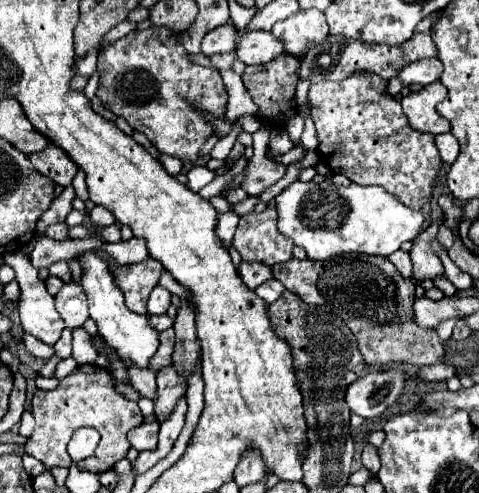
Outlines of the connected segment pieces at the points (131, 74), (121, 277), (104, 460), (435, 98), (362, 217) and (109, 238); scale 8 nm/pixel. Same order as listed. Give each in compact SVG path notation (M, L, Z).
M151 26L101 46L97 98L115 116L125 118L133 130L145 134L161 154L195 162L201 146L211 136L211 126L193 106L199 102L199 108L221 116L227 110L227 90L215 68L195 64L185 48L177 44L177 32Z
M143 260L139 264L113 264L113 276L125 296L125 304L131 312L145 314L149 292L157 286L163 268L157 260Z
M91 364L77 366L69 376L59 382L55 390L35 390L31 398L31 412L35 416L35 430L25 442L25 454L37 458L47 470L55 466L69 468L73 460L67 454L67 444L73 432L81 426L91 426L101 432L101 442L93 456L79 462L79 468L95 474L107 472L115 466L115 462L127 456L125 434L143 422L137 402L131 402L117 392L115 380L109 370Z
M441 82L423 86L421 90L411 90L401 98L403 112L409 116L411 128L429 134L445 134L451 130L449 120L437 114L437 104L447 96L447 88Z
M323 180L321 184L293 182L275 200L279 212L279 222L277 222L279 232L291 238L297 246L305 248L311 260L327 260L337 254L353 254L353 252L369 254L369 256L389 256L395 250L399 250L403 242L415 240L415 236L421 232L421 226L425 222L421 210L411 210L405 204L399 204L399 200L381 186L351 184L343 188L331 184L329 180Z
M115 224L105 227L99 232L99 236L106 242L117 243L121 240L120 228Z

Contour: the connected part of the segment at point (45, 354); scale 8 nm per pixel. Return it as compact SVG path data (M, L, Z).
M23 334L23 344L25 344L27 350L29 350L33 356L37 356L37 358L51 358L51 356L55 354L55 350L53 350L51 346L39 342L37 338L33 338L33 336L29 336L29 334Z

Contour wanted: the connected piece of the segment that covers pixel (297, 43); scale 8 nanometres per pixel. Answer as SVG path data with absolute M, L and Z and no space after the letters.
M309 8L309 10L299 10L293 16L277 22L271 32L285 42L287 54L299 58L309 42L313 44L323 42L329 34L329 28L325 24L323 12L319 12L317 8Z

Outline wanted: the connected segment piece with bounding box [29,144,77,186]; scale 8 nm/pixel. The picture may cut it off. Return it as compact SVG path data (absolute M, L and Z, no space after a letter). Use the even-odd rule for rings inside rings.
M49 144L49 148L45 148L43 152L31 154L29 160L39 174L51 178L61 186L69 186L73 176L77 174L77 164L73 164L73 160L69 160L69 156L65 156L65 152L61 152L61 148L57 148L55 144Z

